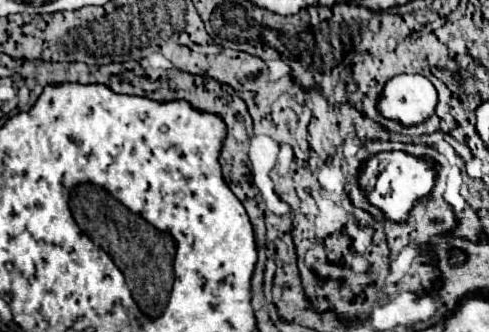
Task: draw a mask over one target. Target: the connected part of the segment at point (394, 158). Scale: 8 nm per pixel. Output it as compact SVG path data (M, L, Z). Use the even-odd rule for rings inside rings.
M382 151L366 159L366 163L360 167L358 185L366 193L368 203L378 207L388 221L406 223L412 207L430 197L438 173L440 165L436 161L414 157L406 151Z

